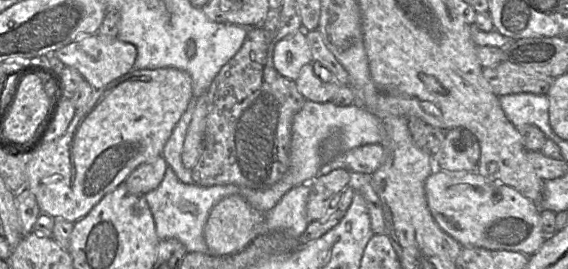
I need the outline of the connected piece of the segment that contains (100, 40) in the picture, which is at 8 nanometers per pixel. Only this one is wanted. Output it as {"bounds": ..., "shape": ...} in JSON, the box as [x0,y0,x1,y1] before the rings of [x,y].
{"bounds":[54,33,137,90],"shape":[[[95,33],[78,38],[54,54],[66,67],[78,71],[94,90],[98,90],[132,70],[137,49],[133,44],[121,41],[117,37]]]}

